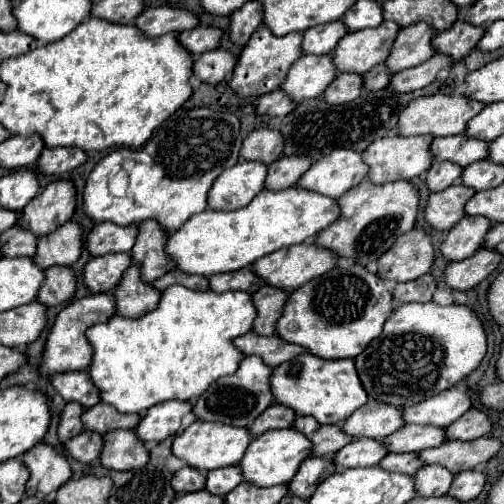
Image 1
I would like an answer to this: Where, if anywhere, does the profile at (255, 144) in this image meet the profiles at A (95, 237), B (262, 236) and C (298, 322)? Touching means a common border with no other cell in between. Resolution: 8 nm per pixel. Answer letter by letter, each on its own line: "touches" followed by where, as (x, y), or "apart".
A: apart
B: apart
C: apart

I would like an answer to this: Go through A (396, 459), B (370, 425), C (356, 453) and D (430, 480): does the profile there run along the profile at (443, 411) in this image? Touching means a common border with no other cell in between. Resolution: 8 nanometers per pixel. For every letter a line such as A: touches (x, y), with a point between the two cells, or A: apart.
A: apart
B: touches (401, 416)
C: apart
D: apart

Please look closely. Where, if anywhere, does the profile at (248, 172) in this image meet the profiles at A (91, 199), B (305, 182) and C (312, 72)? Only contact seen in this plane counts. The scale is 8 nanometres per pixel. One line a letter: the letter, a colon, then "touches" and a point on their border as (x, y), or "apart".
A: touches (214, 181)
B: apart
C: apart

